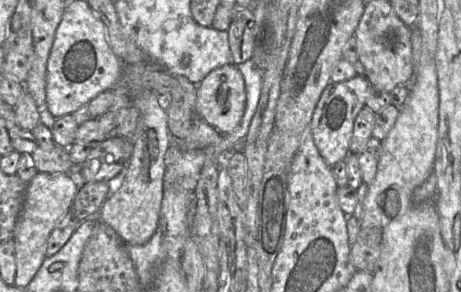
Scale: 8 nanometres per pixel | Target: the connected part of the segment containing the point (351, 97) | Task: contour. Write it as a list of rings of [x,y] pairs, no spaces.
[[[358,74],[343,82],[329,83],[319,98],[313,112],[310,129],[320,155],[330,167],[345,160],[351,153],[350,141],[354,122],[358,113],[366,106],[369,86],[366,77]]]

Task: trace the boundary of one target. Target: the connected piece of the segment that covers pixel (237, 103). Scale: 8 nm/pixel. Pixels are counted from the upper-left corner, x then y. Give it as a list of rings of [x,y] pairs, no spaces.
[[[234,63],[212,70],[197,84],[196,115],[222,134],[229,134],[239,125],[245,105],[244,77]]]

